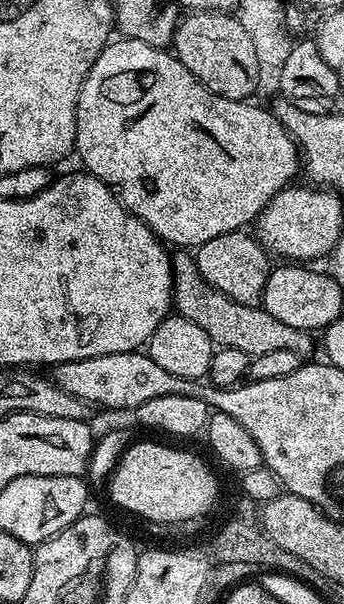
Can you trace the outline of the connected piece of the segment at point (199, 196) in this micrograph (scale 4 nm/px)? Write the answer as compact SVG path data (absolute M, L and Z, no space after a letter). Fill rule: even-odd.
M119 37L108 42L81 85L81 93L77 97L77 133L75 134L74 154L79 155L80 161L84 163L80 164L88 175L97 176L106 187L110 187L131 214L138 217L158 239L163 240L164 244L172 248L173 246L179 247L175 249L194 249L205 245L205 241L213 241L213 237L242 231L248 226L246 223L254 224L261 212L269 205L271 198L288 186L294 180L291 178L295 174L298 176L301 171L301 156L295 140L266 106L258 107L255 101L221 97L205 89L205 85L201 85L201 81L197 81L197 77L193 77L193 73L189 73L189 69L185 69L185 65L181 65L179 58L170 50L126 37Z

